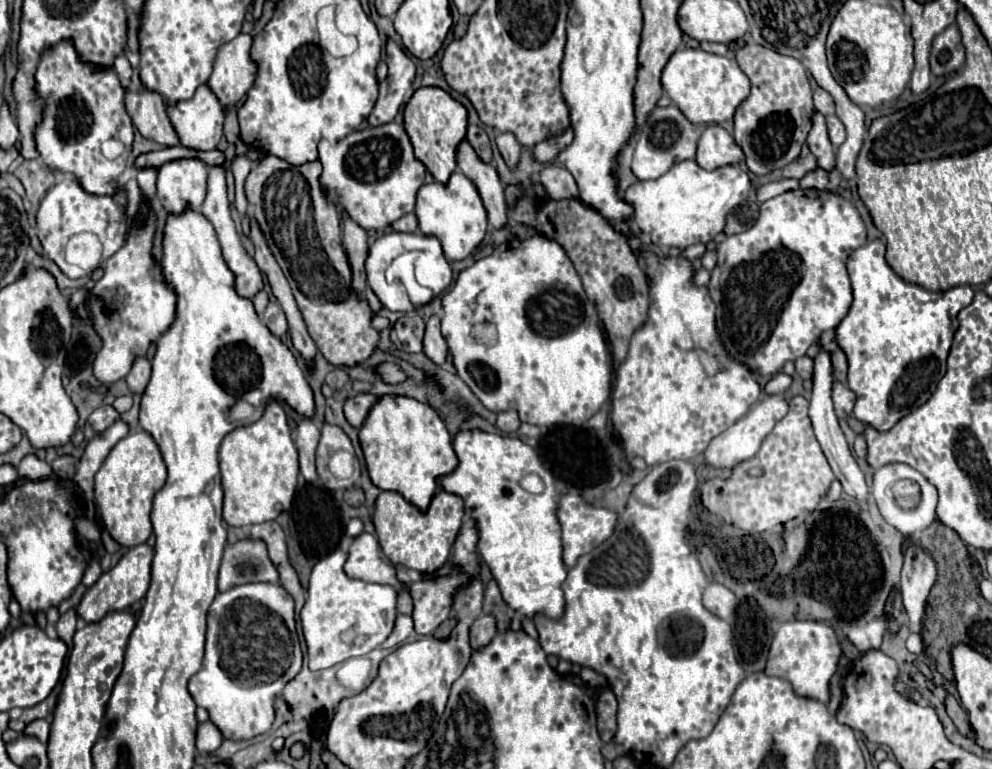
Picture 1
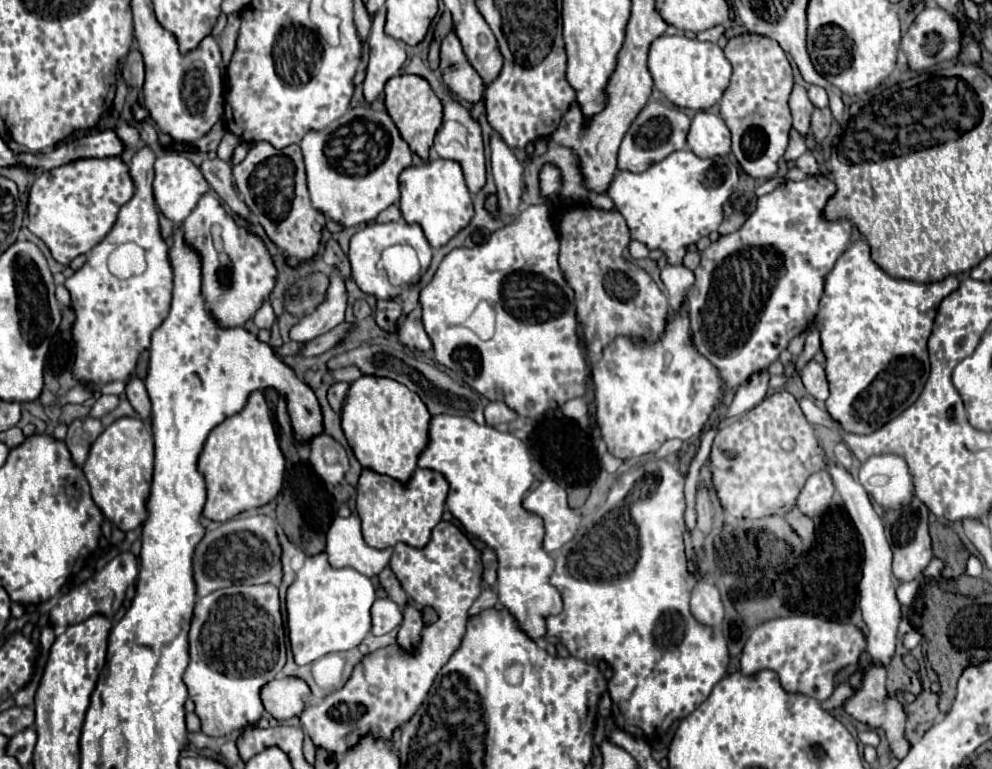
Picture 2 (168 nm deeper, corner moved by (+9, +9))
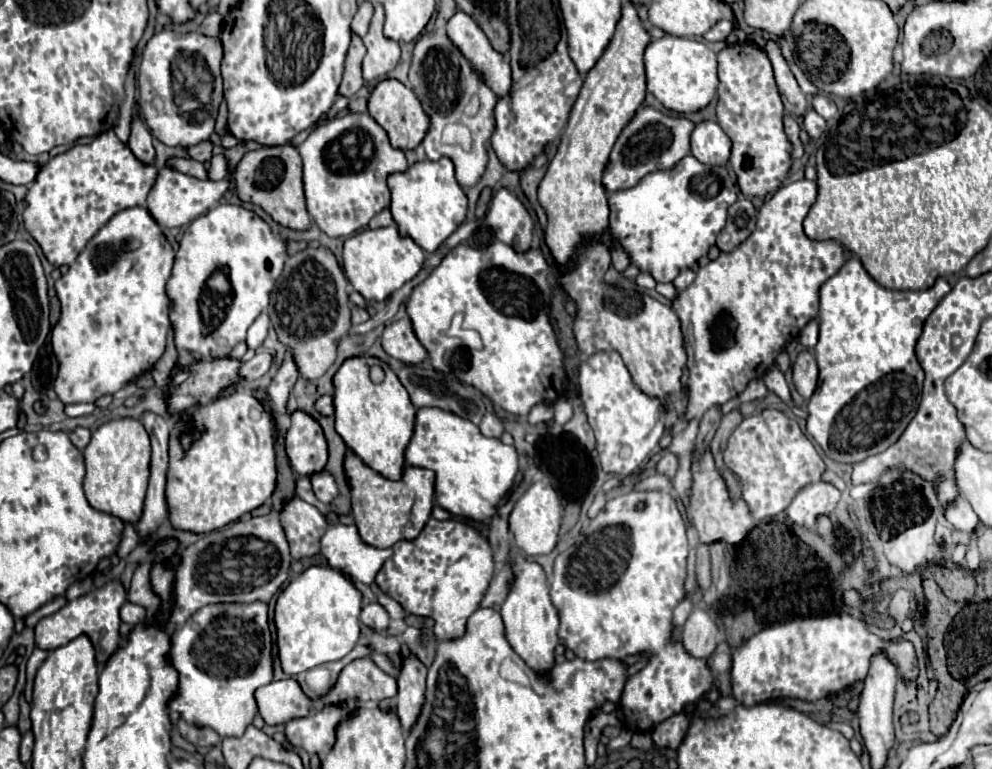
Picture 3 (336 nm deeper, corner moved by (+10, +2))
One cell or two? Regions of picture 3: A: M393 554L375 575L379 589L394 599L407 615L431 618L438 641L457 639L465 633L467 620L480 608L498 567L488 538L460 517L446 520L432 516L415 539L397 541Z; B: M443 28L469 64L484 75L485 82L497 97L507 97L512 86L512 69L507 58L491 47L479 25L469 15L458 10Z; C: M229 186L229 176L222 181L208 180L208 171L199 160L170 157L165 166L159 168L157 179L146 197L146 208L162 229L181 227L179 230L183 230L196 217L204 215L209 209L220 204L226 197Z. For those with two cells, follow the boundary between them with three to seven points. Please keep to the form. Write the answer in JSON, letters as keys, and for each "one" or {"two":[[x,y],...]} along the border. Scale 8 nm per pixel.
{"A":"one","B":"one","C":{"two":[[164,167],[172,168],[197,178],[207,179]]}}

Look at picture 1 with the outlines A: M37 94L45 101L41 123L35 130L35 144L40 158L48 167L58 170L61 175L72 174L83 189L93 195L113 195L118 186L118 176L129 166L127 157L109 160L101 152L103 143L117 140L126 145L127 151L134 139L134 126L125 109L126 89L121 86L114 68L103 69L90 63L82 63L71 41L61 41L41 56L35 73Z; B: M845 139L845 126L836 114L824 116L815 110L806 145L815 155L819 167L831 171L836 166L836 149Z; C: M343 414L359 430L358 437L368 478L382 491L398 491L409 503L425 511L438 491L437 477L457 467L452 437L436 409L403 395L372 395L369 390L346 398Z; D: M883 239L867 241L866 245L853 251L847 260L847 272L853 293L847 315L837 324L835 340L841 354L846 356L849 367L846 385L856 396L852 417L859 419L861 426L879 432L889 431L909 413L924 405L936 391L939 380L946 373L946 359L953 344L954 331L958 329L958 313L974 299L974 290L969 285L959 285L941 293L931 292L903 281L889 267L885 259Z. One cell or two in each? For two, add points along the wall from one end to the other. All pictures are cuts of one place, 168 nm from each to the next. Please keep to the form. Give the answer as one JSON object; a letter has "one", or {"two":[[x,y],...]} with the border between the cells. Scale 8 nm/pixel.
{"A":"one","B":{"two":[[826,116],[825,126],[828,138],[835,150]]},"C":{"two":[[378,397],[368,409],[358,429]]},"D":"one"}

